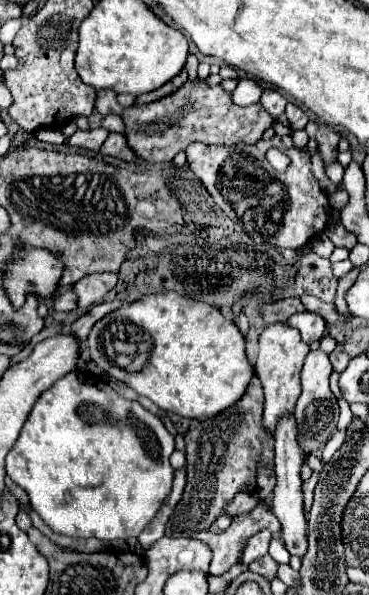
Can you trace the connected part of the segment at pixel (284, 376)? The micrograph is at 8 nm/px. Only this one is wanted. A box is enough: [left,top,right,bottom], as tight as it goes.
[255,324,309,434]

